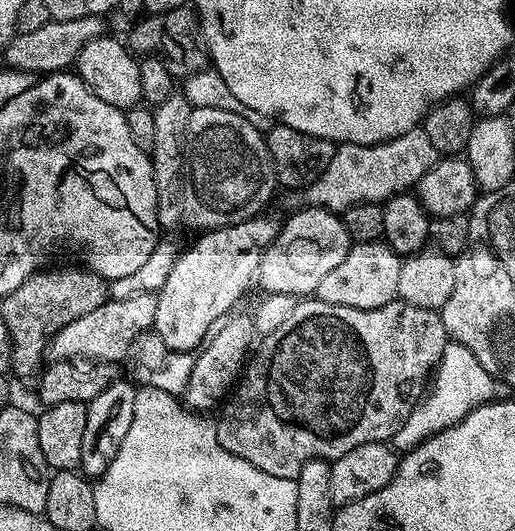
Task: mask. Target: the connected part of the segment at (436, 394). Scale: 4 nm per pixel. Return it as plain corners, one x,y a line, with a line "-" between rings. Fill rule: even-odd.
449,341
440,358
440,366
434,372
434,382
430,390
417,403
405,423
392,434
391,446
400,453
413,451
419,443
424,443
431,435
442,433
448,427
462,422
483,403
493,402
497,398
496,387
498,388
496,376
486,373
486,369
478,365
478,357
474,357
474,353
466,349
466,345

